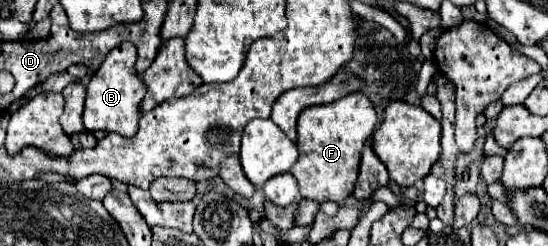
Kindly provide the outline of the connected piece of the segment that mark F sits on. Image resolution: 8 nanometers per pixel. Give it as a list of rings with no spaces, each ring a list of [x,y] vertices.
[[[351,93],[339,101],[327,105],[313,105],[301,111],[297,119],[297,147],[299,159],[291,167],[291,175],[299,183],[303,199],[317,203],[333,201],[343,203],[353,195],[359,175],[359,161],[365,139],[377,127],[377,113],[373,103],[363,93]]]

